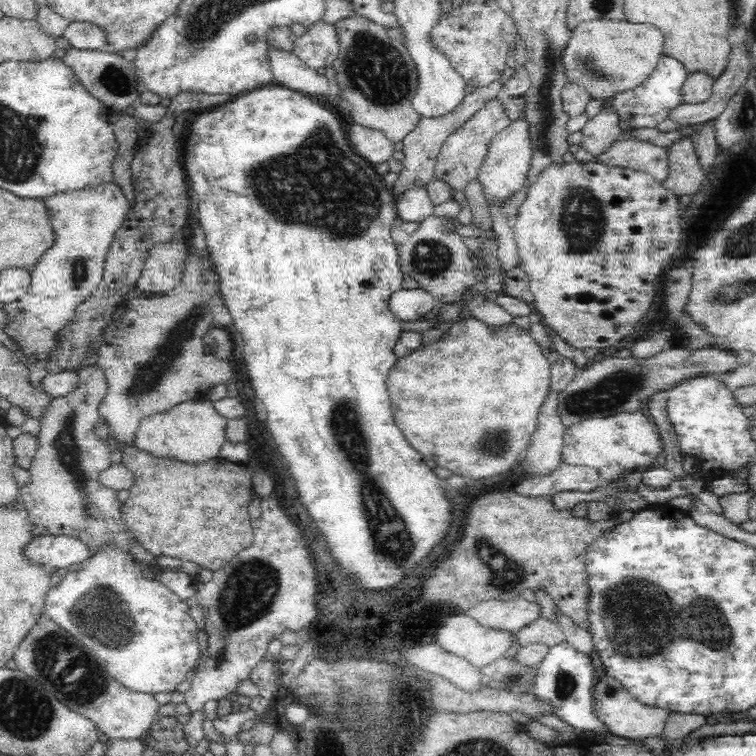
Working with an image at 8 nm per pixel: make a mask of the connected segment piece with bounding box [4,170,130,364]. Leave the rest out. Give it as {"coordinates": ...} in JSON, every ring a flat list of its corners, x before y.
{"coordinates":[[113,170,109,179,88,183,77,189,58,191,42,198,41,201,45,206,47,223,52,229,53,241,32,268,31,286,26,295,22,299,4,304,4,310,8,310,12,316,11,326,4,331,21,346,18,355,23,361,28,360,31,354,38,354,42,364,46,364,47,352,54,346,56,332,60,332,64,323,74,316,76,306,87,300,102,283,110,244,114,242,116,232,122,228,130,209,122,185,114,179]]}

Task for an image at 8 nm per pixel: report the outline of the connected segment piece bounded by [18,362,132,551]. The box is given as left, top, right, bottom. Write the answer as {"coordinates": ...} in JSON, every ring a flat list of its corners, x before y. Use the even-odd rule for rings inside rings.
{"coordinates":[[100,363,91,364,88,366,82,366,75,371,75,385,72,387,72,390,66,394,66,396,51,398,50,402,42,408,42,412,40,412,40,418,38,419,40,422,40,431,38,434,38,454,31,460,29,471,30,471,30,478,28,484,25,484,23,487,18,488,18,494,22,496,24,501,26,501,26,507,28,507,28,511,30,511,30,520,34,521,37,525,45,526,48,529,49,534,52,535,68,535,74,536,76,538,82,539,85,543,89,544,89,548,91,551,96,550,96,546,100,541,116,541,119,546,123,546,125,550,128,549,128,544,130,543,131,538,128,538,129,530,123,521,120,519,119,514,119,501,116,499,116,491,112,489,106,489,97,481,98,472,100,470,104,470,104,467,107,467,110,463,110,451,111,447,109,443,100,442,98,438,98,434,96,434,96,428,98,426,98,420,100,420,100,404,104,401,104,397,108,392,107,387,107,378,106,378,106,371,104,371,104,367,100,365]]}

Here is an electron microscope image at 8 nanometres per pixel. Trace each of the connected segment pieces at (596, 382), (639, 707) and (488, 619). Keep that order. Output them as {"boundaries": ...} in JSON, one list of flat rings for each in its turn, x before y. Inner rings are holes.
{"boundaries":[[[671,344,652,356,642,357,634,353,626,358,601,356,580,370,560,393,560,418,567,427,588,417,638,412,642,406,650,405,656,394,667,393,692,378,713,377,713,374,726,372,738,365,734,353,716,346,685,350]],[[609,676,594,687,593,691,593,712,610,727,611,734,624,737,629,741,639,741,653,736,660,737,663,733,669,711,644,704,644,701,636,699,631,692,628,692,624,685]],[[518,595,511,599,491,598,471,606,466,613,486,627,508,629,517,633,542,617,542,605]]]}

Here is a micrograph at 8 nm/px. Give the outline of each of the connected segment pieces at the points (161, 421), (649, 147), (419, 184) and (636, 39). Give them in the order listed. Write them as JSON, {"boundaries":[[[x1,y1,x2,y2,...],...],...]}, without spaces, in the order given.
{"boundaries":[[[206,396,181,401,166,412,158,412,140,419,134,442,154,455,180,457,186,461,201,461,216,457,226,441,227,419,218,414,212,401]],[[622,138,613,140,603,148,602,153,595,157,599,162,647,172,661,183,666,180,669,173,666,147,637,140]],[[412,179,411,183,395,195,395,208,404,222,424,220,432,215,433,207,426,181]],[[594,19,578,24,564,50,568,80,583,86,591,98,612,99,642,84,663,53,662,33,653,24]]]}

